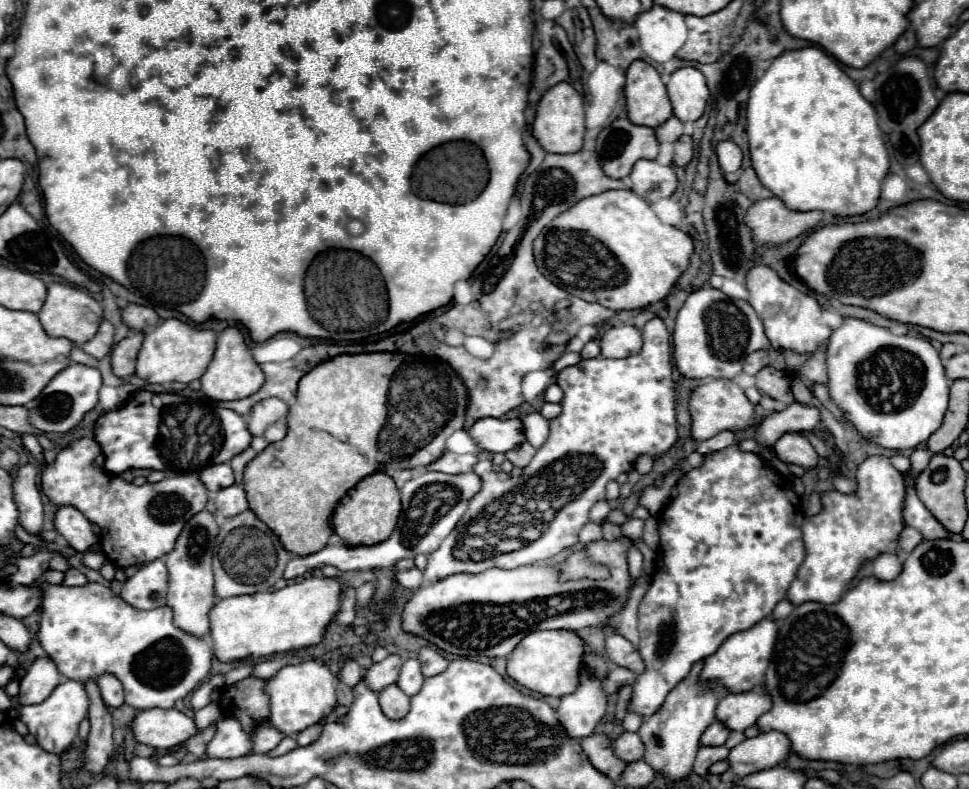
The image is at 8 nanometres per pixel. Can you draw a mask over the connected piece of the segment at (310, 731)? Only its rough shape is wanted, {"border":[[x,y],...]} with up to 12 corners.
{"border":[[321,725],[293,735],[299,745],[309,745],[321,735]]}

